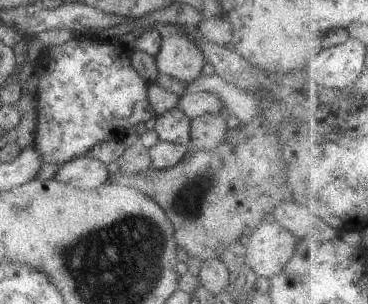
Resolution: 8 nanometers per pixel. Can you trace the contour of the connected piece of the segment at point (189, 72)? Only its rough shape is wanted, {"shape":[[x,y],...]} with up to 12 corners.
{"shape":[[158,24],[160,74],[185,84],[205,65],[197,42],[181,25]]}

